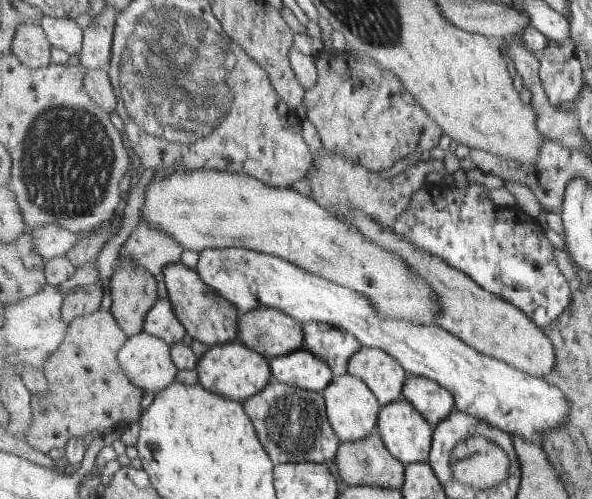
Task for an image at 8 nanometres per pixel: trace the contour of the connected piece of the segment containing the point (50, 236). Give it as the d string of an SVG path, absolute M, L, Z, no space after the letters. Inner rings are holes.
M59 224L37 226L29 232L35 237L35 249L44 259L65 256L80 238L78 233Z

